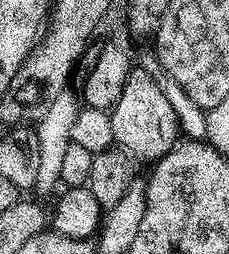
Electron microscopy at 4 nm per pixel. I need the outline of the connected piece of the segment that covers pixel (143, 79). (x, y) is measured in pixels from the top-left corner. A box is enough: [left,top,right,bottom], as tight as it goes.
[109,67,180,162]

